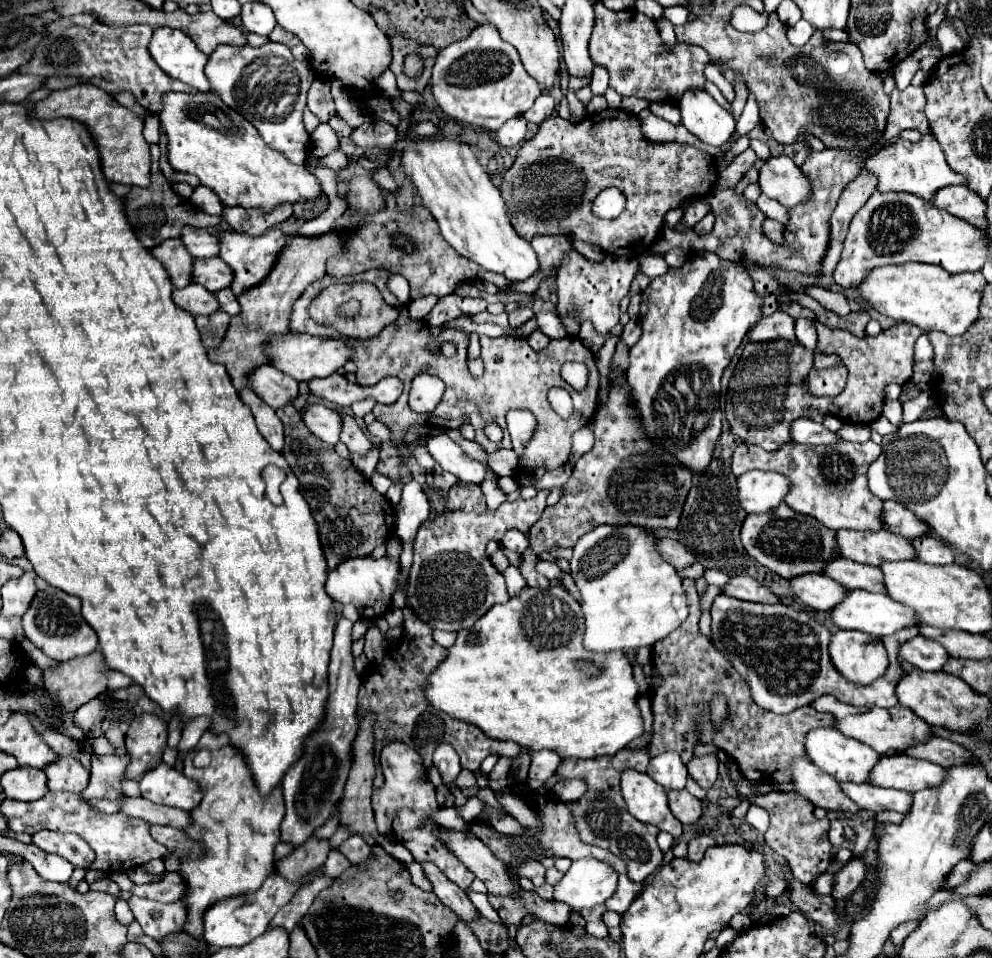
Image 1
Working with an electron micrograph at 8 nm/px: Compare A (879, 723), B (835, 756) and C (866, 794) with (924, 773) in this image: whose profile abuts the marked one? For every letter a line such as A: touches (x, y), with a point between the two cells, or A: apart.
A: touches (891, 754)
B: touches (872, 767)
C: touches (890, 788)

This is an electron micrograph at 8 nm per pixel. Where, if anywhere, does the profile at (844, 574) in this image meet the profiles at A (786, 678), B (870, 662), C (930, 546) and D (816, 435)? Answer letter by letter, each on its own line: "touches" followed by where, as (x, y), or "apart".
A: apart
B: apart
C: apart
D: apart

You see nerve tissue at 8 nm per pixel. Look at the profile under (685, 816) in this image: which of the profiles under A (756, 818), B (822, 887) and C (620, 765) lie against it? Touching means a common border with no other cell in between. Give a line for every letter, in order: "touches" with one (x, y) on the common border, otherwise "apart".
A: apart
B: apart
C: apart

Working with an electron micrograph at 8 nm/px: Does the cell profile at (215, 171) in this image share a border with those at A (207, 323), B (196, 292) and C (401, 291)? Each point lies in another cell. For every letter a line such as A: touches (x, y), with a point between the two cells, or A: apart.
A: apart
B: apart
C: apart

